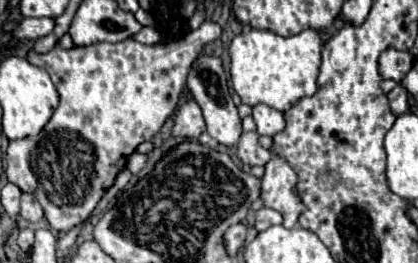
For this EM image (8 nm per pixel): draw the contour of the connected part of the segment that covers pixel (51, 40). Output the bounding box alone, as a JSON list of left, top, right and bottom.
[35,33,57,53]

